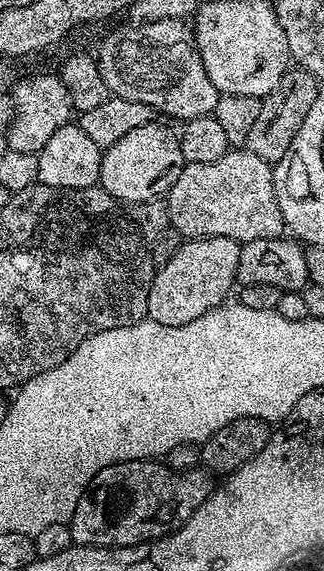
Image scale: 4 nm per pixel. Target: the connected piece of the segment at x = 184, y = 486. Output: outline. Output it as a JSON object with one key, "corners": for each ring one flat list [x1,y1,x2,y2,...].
{"corners":[[157,458,128,460,107,466,95,474,83,498,79,498,79,506,75,506,71,521,74,545,131,548,134,544,147,544,160,536,169,536,177,528,183,527,187,518,191,518,191,514,195,514,195,510,199,510,199,506,203,506,205,499,212,494,215,484,209,479,208,471,176,472]]}

